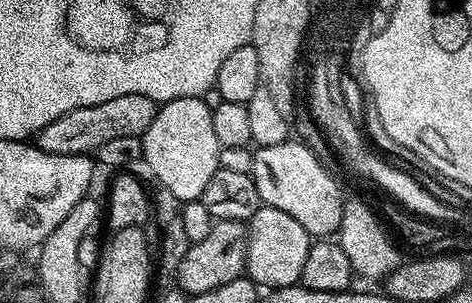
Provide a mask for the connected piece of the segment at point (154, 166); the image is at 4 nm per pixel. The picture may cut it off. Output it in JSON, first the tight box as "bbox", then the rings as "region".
{"bbox":[142,98,221,203],"region":[[[178,98],[162,103],[153,116],[153,124],[144,132],[142,161],[151,174],[180,203],[202,199],[209,180],[221,169],[221,149],[213,132],[211,106],[203,98]]]}

